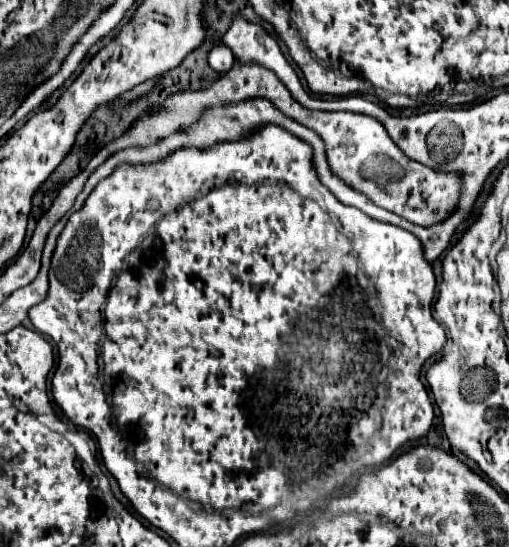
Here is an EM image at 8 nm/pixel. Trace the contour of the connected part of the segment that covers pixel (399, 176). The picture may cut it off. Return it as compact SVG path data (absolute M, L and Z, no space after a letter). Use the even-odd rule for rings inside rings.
M277 81L277 109L281 113L285 113L287 117L291 117L293 121L305 125L307 129L313 129L325 143L325 153L327 153L327 165L331 169L331 173L335 177L339 177L343 183L347 183L351 189L367 195L377 207L383 207L391 213L397 213L399 217L415 223L415 225L431 225L437 221L443 221L443 217L449 215L449 211L455 209L455 201L459 197L459 177L455 173L441 173L441 171L433 171L417 161L409 161L401 149L397 149L397 145L393 145L393 139L385 133L385 127L369 117L369 115L359 115L359 113L325 113L325 111L309 111L305 107L301 107L291 93L285 89L285 85L281 85L281 81ZM365 165L365 173L367 173L367 165L373 165L373 177L365 179L361 177L361 167Z

